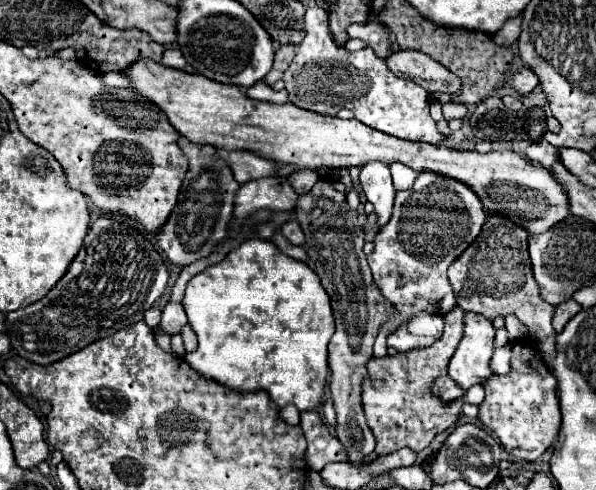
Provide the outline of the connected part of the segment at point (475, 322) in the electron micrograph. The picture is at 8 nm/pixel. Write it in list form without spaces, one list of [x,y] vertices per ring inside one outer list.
[[[475,312],[465,314],[465,336],[459,342],[451,362],[449,376],[461,390],[469,390],[473,384],[481,384],[495,376],[491,370],[495,326],[485,316]]]

